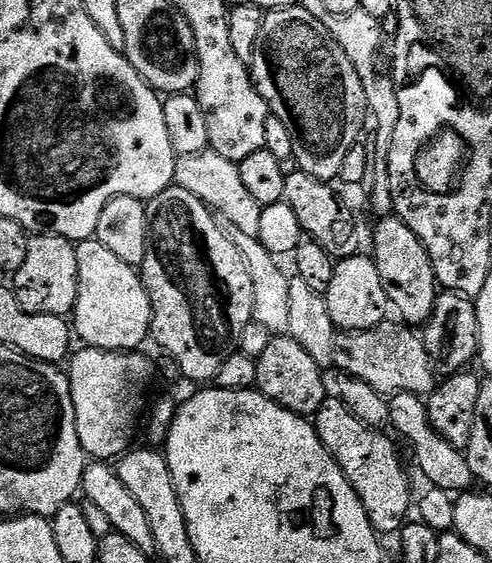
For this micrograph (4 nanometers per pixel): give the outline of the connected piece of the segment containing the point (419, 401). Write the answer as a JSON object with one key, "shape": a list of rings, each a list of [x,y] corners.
{"shape":[[[393,392],[388,396],[388,405],[390,406],[388,424],[396,427],[397,437],[405,436],[408,439],[421,474],[429,480],[427,483],[433,488],[440,488],[451,494],[469,491],[473,487],[474,477],[467,455],[448,442],[431,425],[425,397],[414,392]]]}

